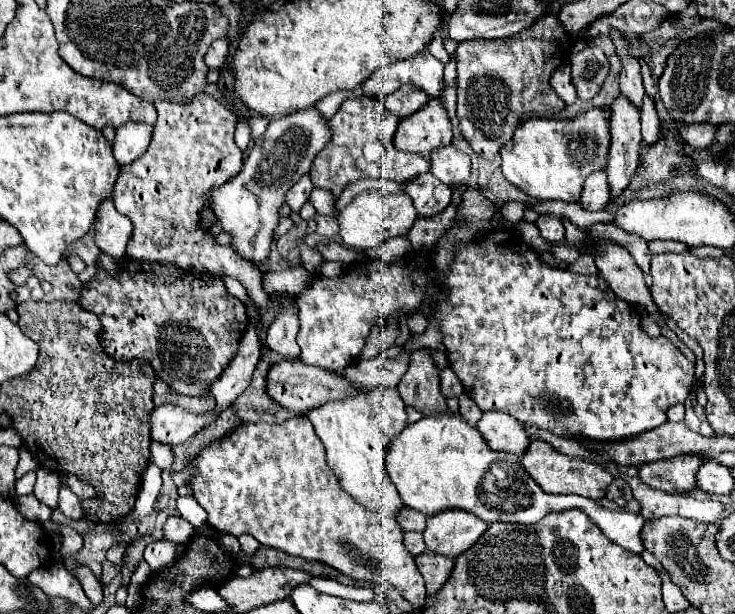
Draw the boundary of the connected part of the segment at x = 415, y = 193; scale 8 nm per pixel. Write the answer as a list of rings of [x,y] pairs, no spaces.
[[[430,172],[410,180],[406,184],[406,194],[414,200],[414,206],[422,216],[434,216],[452,204],[452,188]]]

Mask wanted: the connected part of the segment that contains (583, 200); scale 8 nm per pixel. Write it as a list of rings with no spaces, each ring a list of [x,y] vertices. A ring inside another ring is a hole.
[[[598,170],[594,174],[590,174],[584,182],[584,190],[580,196],[580,206],[584,210],[602,210],[606,208],[610,202],[610,188],[606,182],[606,172]]]

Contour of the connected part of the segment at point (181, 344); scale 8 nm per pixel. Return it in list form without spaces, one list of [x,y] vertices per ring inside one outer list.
[[[128,258],[128,262],[122,264],[116,274],[108,274],[106,270],[98,268],[96,276],[82,286],[78,304],[100,318],[100,346],[112,360],[148,360],[156,376],[174,392],[184,396],[210,394],[210,384],[236,356],[240,334],[248,324],[242,302],[226,292],[226,286],[218,274],[184,270],[180,266],[172,266],[170,262],[146,264]]]

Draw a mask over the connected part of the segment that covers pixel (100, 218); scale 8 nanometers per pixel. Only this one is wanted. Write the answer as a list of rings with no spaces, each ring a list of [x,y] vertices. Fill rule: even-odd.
[[[106,198],[96,212],[94,242],[102,254],[120,258],[126,254],[126,244],[132,234],[132,222],[114,208],[114,202]]]

